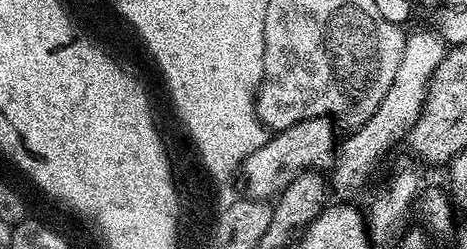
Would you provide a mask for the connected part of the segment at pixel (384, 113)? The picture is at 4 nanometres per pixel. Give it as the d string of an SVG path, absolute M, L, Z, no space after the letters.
M437 30L410 31L406 37L406 48L402 54L400 66L396 68L396 77L392 77L392 85L380 101L380 109L364 126L351 130L346 140L336 147L336 158L332 164L332 191L339 195L339 200L346 201L366 183L366 178L373 171L378 161L385 157L390 147L400 143L412 129L422 112L426 100L426 89L430 79L436 73L440 61L448 50L447 44L438 36Z

